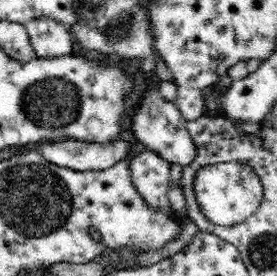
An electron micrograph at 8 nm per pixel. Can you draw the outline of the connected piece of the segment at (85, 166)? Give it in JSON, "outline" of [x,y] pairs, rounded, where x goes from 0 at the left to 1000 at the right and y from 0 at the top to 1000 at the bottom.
{"outline":[[[238,507],[148,522],[137,551],[188,594],[274,616],[292,627],[357,627],[368,612],[397,612],[422,587],[448,583],[469,558],[477,525],[426,507],[390,522],[278,514]]]}

